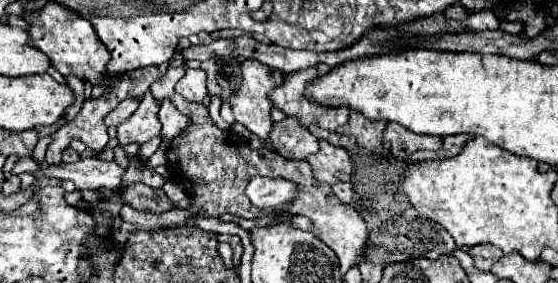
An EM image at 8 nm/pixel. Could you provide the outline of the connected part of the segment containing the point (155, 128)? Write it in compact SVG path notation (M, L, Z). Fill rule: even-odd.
M151 91L145 93L141 99L139 109L123 123L117 125L117 141L119 145L125 143L147 143L149 139L157 137L161 133L161 123L157 119L159 101L151 95Z

